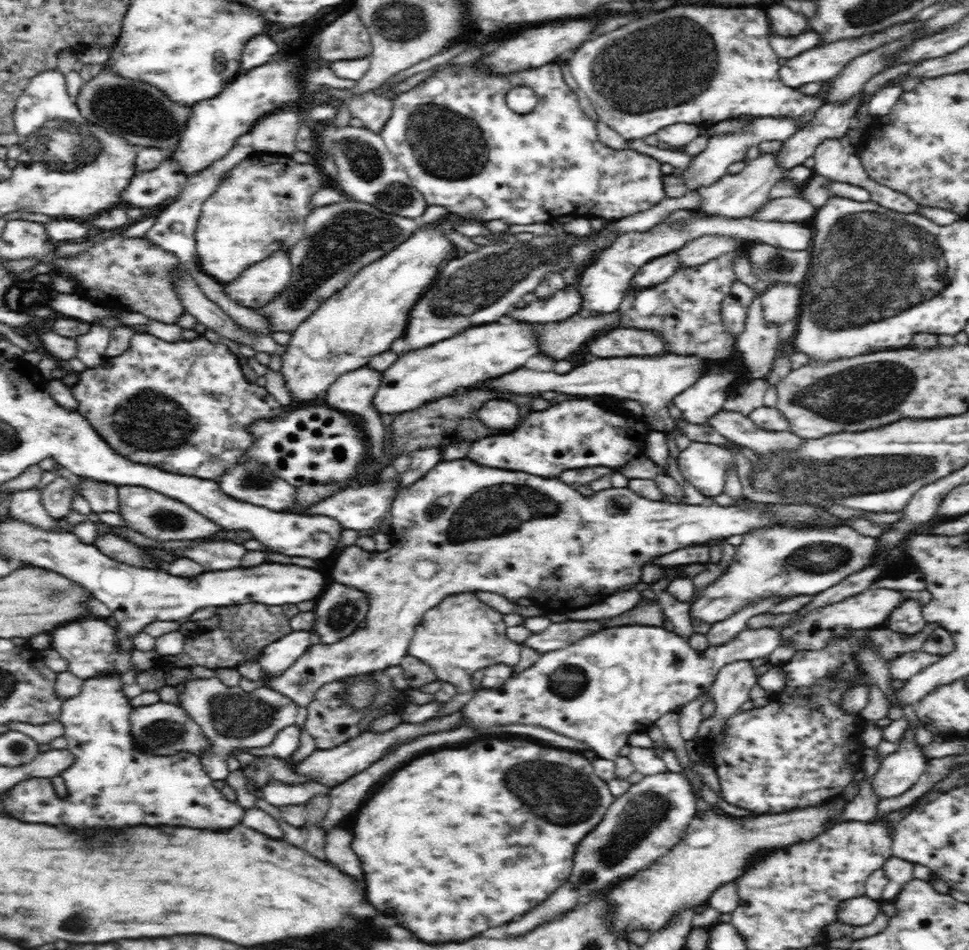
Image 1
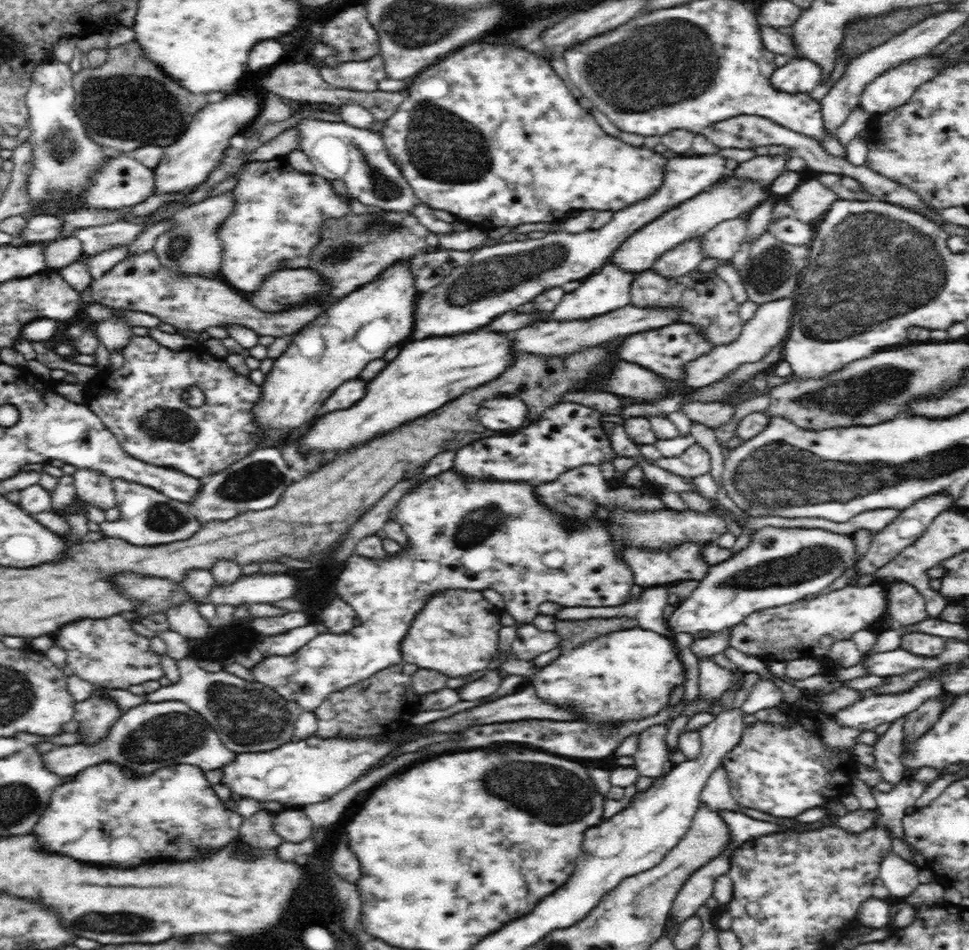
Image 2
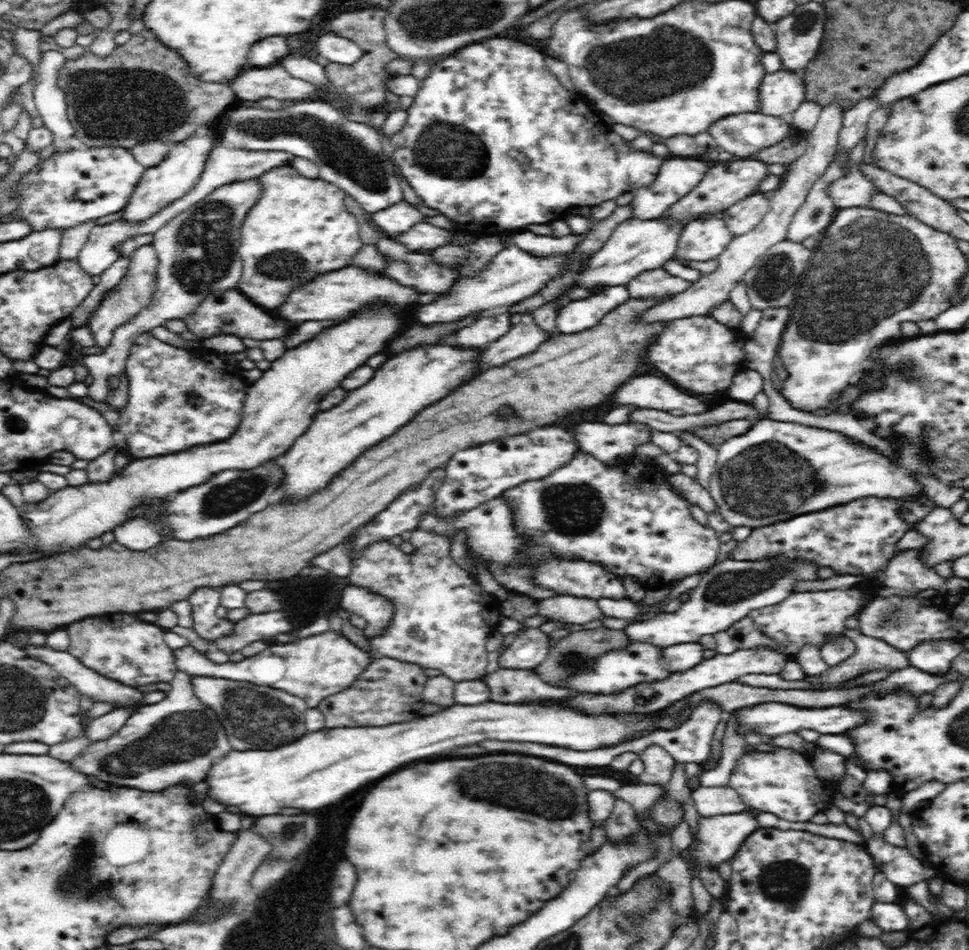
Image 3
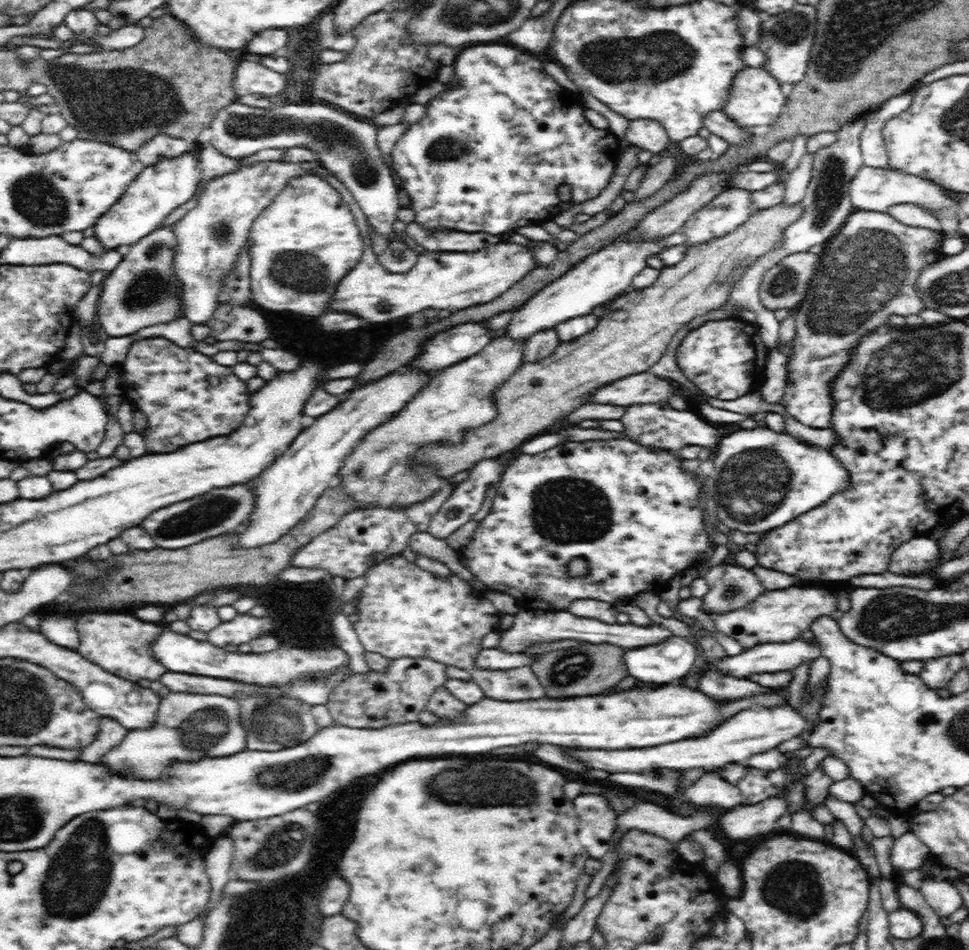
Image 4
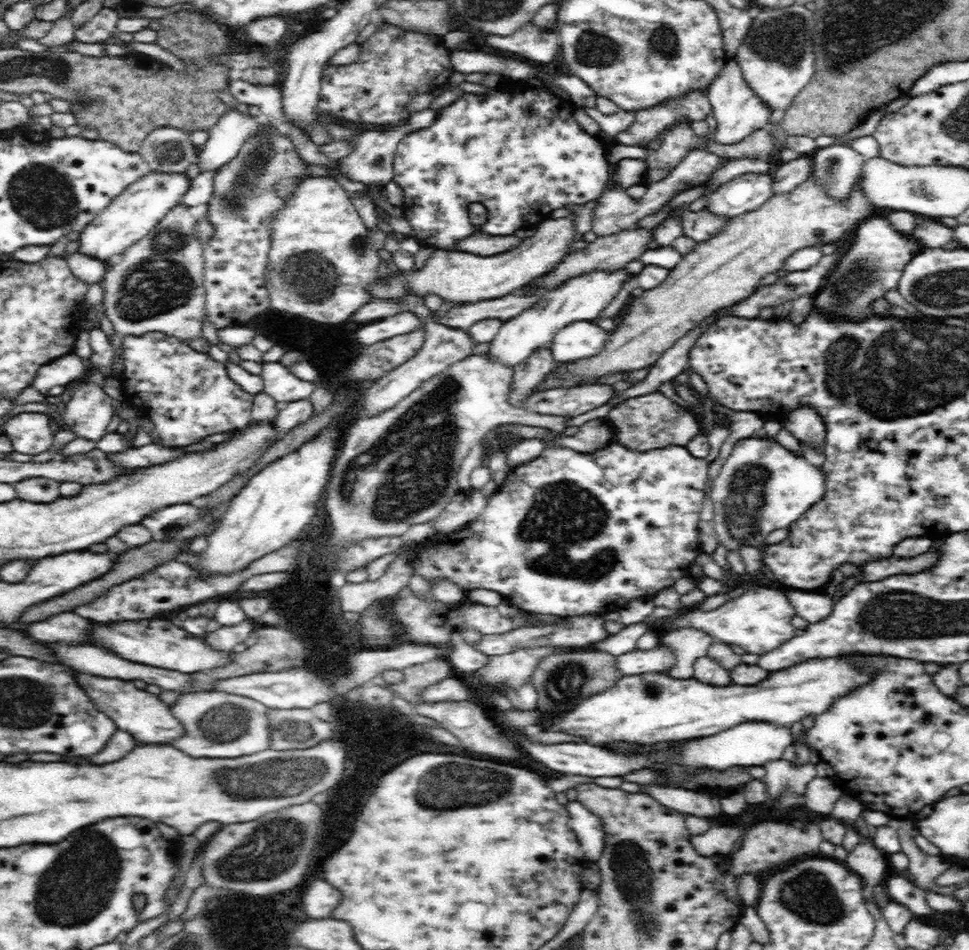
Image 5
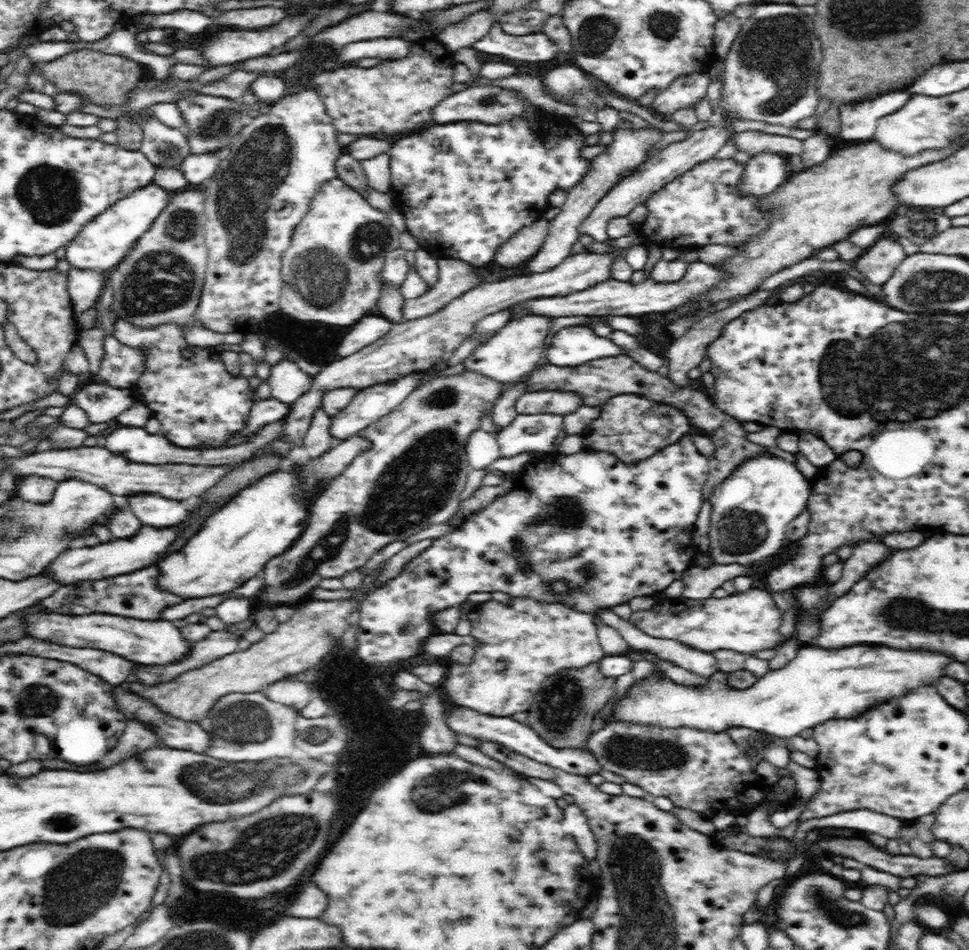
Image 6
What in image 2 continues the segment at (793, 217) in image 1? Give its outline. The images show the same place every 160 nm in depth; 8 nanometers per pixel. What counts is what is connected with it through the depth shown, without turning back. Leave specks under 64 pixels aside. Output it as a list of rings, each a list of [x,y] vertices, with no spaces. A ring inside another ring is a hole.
[[[815,179],[800,184],[785,201],[792,207],[792,217],[813,225],[827,212],[834,200],[838,200],[835,193]]]

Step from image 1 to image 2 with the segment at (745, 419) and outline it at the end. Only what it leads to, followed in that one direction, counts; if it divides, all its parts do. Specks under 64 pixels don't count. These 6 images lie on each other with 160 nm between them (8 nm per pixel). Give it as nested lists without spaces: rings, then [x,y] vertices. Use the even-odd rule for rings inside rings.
[[[688,401],[683,404],[683,410],[691,421],[699,422],[713,430],[726,426],[736,414],[736,406],[729,402],[700,403]]]

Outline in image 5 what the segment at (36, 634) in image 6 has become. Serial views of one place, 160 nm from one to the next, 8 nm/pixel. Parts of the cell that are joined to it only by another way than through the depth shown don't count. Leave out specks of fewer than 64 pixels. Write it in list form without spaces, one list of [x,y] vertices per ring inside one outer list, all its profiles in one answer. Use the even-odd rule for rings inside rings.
[[[126,620],[126,622],[114,622],[112,626],[100,626],[92,634],[88,634],[88,640],[98,640],[118,652],[122,658],[156,666],[156,668],[168,668],[178,670],[184,674],[192,674],[198,671],[216,670],[224,668],[232,662],[232,652],[218,651],[206,644],[202,638],[196,638],[192,634],[186,634],[182,628],[172,626],[168,620]]]

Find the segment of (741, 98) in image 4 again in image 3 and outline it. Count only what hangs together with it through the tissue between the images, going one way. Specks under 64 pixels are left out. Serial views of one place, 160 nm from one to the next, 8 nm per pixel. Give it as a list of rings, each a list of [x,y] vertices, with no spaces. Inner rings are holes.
[[[782,68],[766,73],[759,84],[759,112],[789,116],[806,100],[805,92],[802,72]]]

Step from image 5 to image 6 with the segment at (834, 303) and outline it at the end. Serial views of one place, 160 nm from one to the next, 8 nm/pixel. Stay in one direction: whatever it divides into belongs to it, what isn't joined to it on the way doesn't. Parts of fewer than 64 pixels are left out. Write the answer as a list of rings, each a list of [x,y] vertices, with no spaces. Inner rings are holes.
[[[894,237],[878,238],[854,259],[854,268],[874,285],[884,285],[896,267],[907,257],[902,244]]]

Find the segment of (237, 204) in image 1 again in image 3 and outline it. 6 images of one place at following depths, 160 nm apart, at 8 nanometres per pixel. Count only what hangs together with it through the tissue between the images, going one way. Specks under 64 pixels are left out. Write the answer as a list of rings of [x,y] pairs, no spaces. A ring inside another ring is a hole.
[[[290,164],[272,168],[256,180],[263,192],[249,208],[241,225],[238,254],[242,259],[242,274],[236,290],[256,305],[272,311],[284,302],[292,290],[312,276],[347,267],[362,246],[362,239],[359,218],[348,210],[344,190],[338,186],[318,178],[304,178]]]

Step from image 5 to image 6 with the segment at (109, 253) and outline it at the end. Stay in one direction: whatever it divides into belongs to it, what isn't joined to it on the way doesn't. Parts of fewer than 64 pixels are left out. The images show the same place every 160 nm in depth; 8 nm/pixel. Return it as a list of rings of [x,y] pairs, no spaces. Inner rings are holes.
[[[152,182],[137,189],[128,197],[120,198],[111,208],[104,210],[94,221],[88,222],[84,229],[66,246],[65,257],[72,269],[95,270],[107,273],[128,256],[135,242],[150,228],[161,210],[168,204],[174,192],[170,192]]]

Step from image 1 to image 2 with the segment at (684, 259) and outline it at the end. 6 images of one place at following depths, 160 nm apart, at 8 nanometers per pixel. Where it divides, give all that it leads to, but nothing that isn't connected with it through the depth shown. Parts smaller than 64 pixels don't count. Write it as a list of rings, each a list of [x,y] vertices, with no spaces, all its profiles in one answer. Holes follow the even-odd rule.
[[[747,218],[726,220],[704,233],[698,241],[702,247],[704,258],[731,260],[744,240],[748,228]]]

